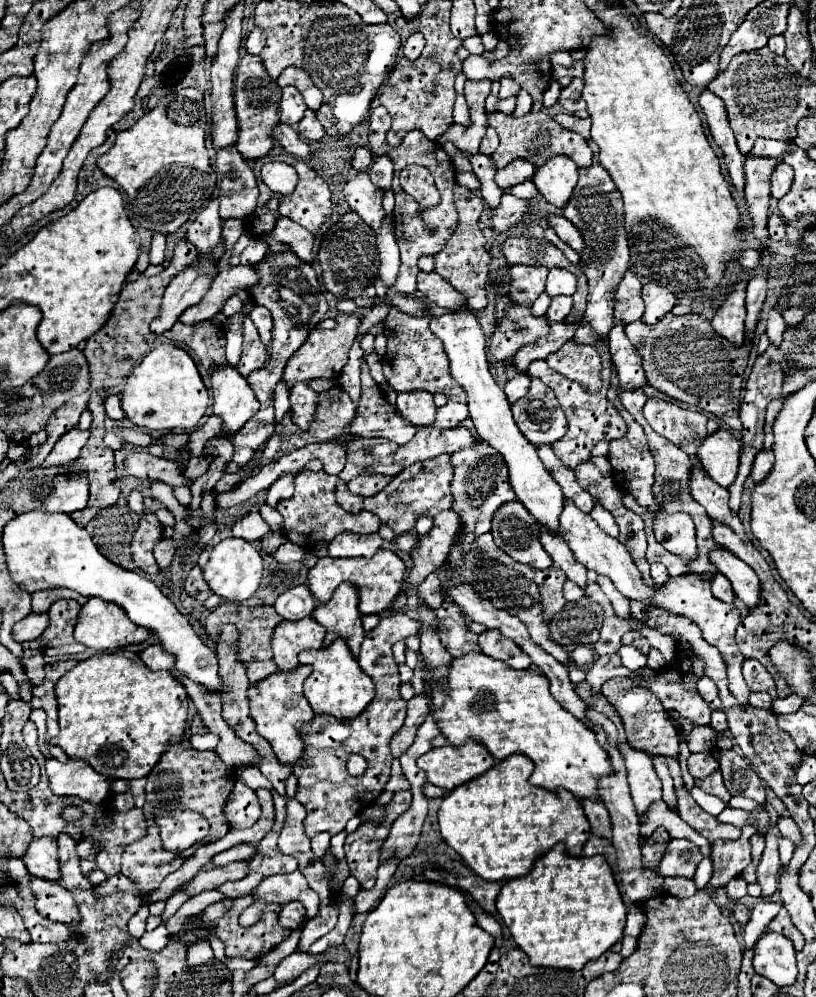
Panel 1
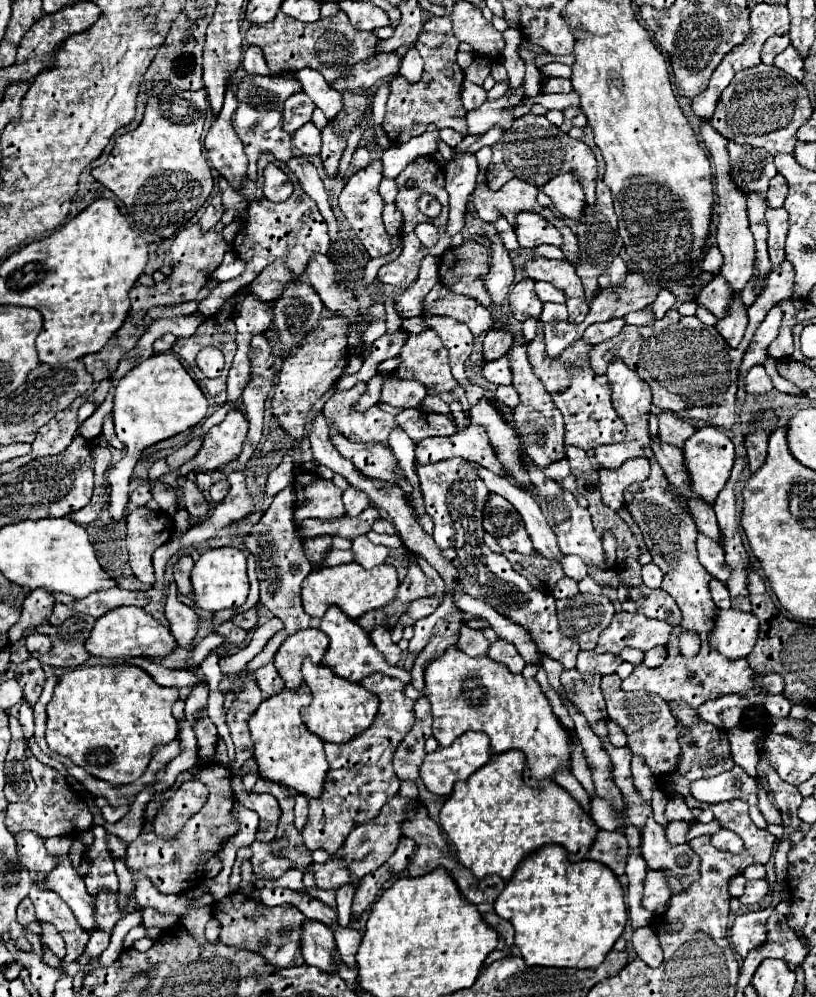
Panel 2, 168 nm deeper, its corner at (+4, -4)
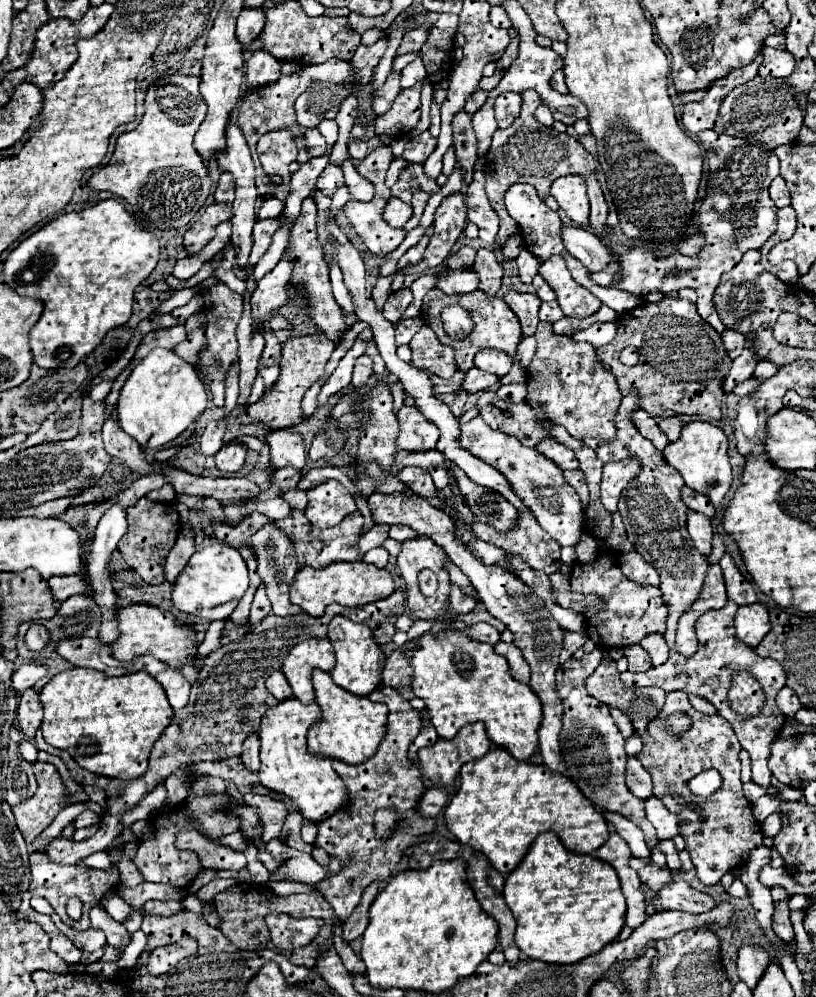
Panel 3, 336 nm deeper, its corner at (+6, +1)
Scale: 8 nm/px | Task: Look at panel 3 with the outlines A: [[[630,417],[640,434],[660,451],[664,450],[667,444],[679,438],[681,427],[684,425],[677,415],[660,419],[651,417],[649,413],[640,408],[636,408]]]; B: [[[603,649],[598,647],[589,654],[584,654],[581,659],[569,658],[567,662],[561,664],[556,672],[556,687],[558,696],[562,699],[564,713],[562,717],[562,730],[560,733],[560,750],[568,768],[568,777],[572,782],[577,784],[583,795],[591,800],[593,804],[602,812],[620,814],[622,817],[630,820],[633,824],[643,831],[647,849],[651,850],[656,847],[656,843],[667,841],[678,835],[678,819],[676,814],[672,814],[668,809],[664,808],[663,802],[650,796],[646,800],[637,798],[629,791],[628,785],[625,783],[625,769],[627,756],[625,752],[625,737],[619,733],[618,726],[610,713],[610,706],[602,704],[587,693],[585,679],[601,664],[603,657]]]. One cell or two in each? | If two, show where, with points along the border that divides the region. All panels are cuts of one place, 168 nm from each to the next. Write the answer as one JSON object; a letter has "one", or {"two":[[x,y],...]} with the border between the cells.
{"A":{"two":[[657,418],[657,426],[669,443]]},"B":{"two":[[646,800],[643,806],[644,812],[654,828],[655,839],[658,842]]}}

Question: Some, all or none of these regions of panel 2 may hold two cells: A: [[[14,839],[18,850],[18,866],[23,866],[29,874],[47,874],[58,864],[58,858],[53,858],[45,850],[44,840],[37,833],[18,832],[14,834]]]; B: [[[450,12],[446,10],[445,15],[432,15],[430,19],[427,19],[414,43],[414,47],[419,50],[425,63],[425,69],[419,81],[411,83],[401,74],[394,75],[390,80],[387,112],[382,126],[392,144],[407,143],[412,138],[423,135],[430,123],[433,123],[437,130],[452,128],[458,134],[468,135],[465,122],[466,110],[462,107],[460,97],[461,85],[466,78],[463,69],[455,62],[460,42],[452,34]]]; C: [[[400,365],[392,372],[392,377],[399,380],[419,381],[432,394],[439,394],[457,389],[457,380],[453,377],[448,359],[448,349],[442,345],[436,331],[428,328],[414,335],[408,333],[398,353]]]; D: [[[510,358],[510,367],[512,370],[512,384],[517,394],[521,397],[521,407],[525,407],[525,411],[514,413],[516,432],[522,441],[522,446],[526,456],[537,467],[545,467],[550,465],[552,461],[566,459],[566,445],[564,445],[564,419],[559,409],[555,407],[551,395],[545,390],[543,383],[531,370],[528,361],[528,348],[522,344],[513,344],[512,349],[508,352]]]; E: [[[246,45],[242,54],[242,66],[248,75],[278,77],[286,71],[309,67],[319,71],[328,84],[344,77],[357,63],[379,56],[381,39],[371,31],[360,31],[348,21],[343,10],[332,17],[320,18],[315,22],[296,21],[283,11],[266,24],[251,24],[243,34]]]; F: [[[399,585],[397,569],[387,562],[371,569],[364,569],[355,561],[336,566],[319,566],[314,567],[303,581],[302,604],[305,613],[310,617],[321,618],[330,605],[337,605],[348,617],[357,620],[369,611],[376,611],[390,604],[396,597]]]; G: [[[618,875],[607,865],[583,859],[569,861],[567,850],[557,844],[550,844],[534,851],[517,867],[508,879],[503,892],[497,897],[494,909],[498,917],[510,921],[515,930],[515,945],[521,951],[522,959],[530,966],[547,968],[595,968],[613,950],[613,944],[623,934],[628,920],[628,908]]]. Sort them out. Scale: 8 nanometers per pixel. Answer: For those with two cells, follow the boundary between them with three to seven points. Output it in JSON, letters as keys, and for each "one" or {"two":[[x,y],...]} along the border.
{"A":"one","B":"one","C":"one","D":"one","E":{"two":[[246,45],[250,43],[255,44],[260,49],[270,75]]},"F":"one","G":"one"}

